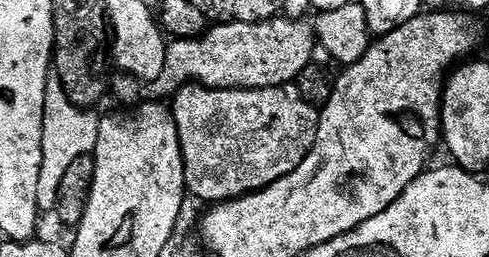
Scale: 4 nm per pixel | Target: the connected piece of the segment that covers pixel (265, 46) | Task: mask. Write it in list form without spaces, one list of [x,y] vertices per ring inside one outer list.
[[[276,17],[274,19],[267,20],[266,23],[220,23],[212,26],[204,35],[199,36],[197,39],[175,39],[174,41],[168,42],[167,44],[167,64],[165,69],[161,73],[161,77],[144,82],[142,79],[136,79],[134,75],[126,73],[120,74],[114,80],[113,83],[113,95],[116,95],[120,99],[120,104],[123,105],[135,105],[143,101],[163,101],[168,97],[174,96],[175,92],[180,91],[183,87],[188,85],[202,85],[204,87],[210,87],[212,89],[242,89],[245,87],[286,87],[294,84],[298,80],[299,74],[306,69],[306,67],[312,66],[313,60],[311,59],[317,52],[317,38],[315,28],[310,22],[304,21],[303,19],[293,19],[290,17]]]

